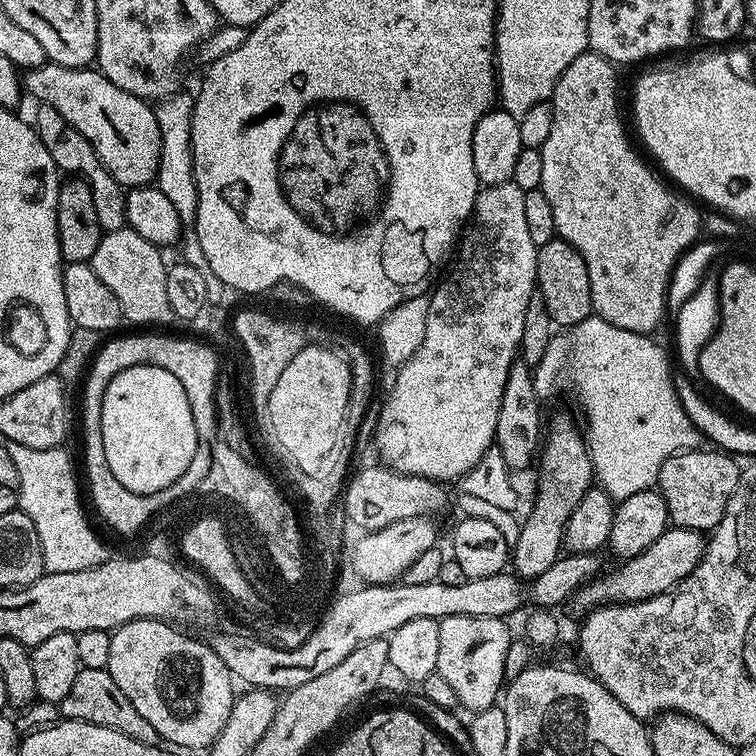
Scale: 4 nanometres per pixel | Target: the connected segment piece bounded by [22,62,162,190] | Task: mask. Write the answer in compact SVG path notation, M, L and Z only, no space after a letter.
M45 62L23 73L22 88L36 102L54 106L54 110L58 110L58 114L62 114L62 118L66 118L66 122L90 142L102 166L110 170L125 190L146 188L155 181L160 169L162 134L158 130L156 109L149 101L122 90L122 86L114 86L110 78L92 66L67 68Z

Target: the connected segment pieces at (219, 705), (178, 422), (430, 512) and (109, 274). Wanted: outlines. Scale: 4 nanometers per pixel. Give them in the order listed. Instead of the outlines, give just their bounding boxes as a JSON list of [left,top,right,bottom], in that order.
[[108,620,234,749],[100,364,198,496],[342,466,448,532],[90,227,173,326]]

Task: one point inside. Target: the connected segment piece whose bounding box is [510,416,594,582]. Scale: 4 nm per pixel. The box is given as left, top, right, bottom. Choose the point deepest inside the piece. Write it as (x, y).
(566, 475)

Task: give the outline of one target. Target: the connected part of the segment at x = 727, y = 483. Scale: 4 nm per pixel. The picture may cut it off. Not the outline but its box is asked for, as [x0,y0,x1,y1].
[655,451,742,534]

